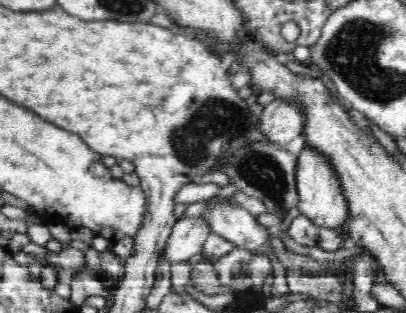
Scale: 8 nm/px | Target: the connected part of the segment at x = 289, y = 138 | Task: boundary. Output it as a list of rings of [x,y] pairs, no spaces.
[[[271,101],[257,120],[257,131],[267,141],[295,153],[302,150],[301,126],[301,111],[285,102]]]

